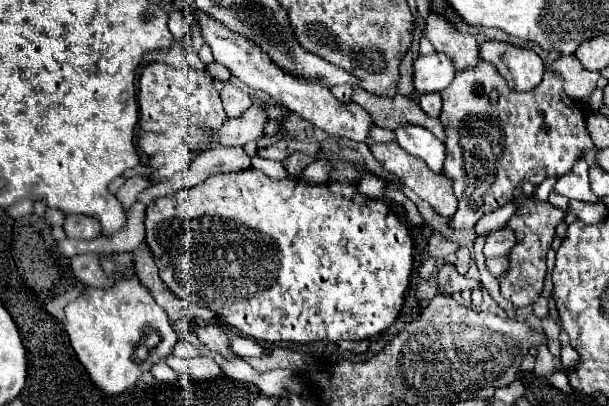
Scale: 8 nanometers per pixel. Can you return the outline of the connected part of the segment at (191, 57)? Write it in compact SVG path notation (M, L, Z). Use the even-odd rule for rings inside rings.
M187 32L185 38L183 38L183 50L185 50L186 61L192 68L195 68L196 70L205 68L205 65L194 51L193 44L191 44L191 32Z

